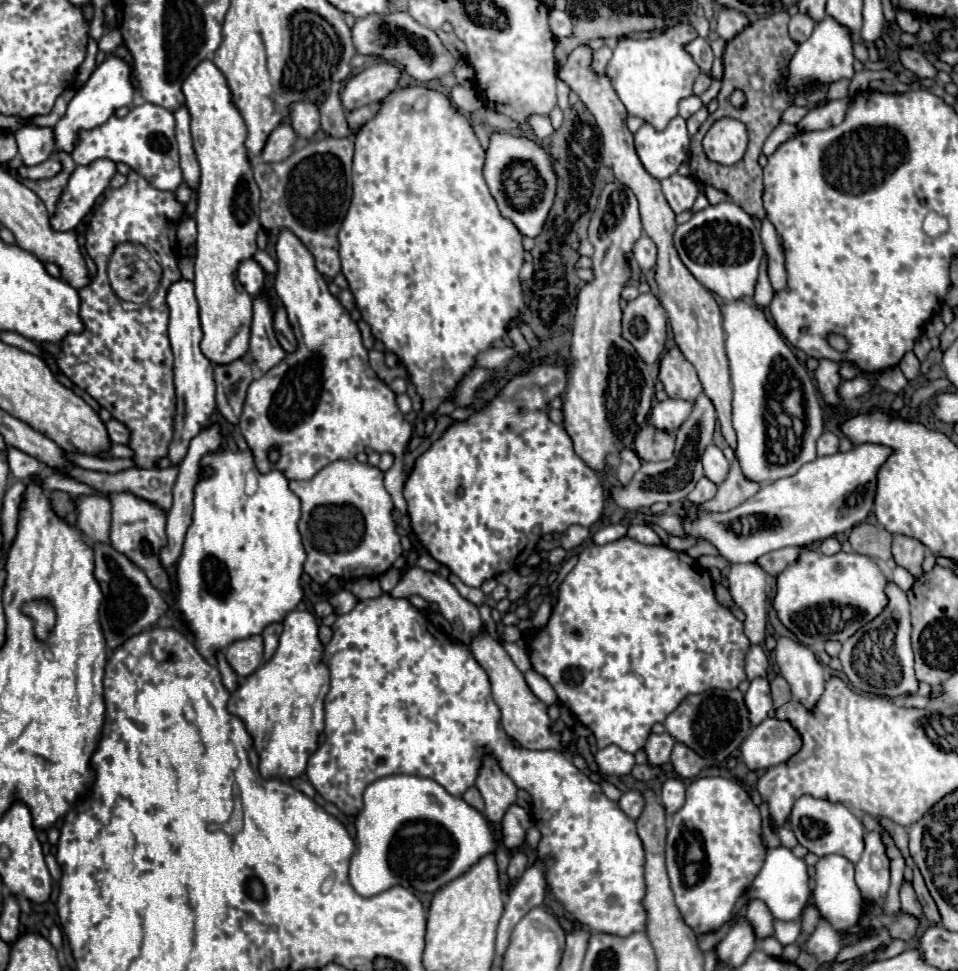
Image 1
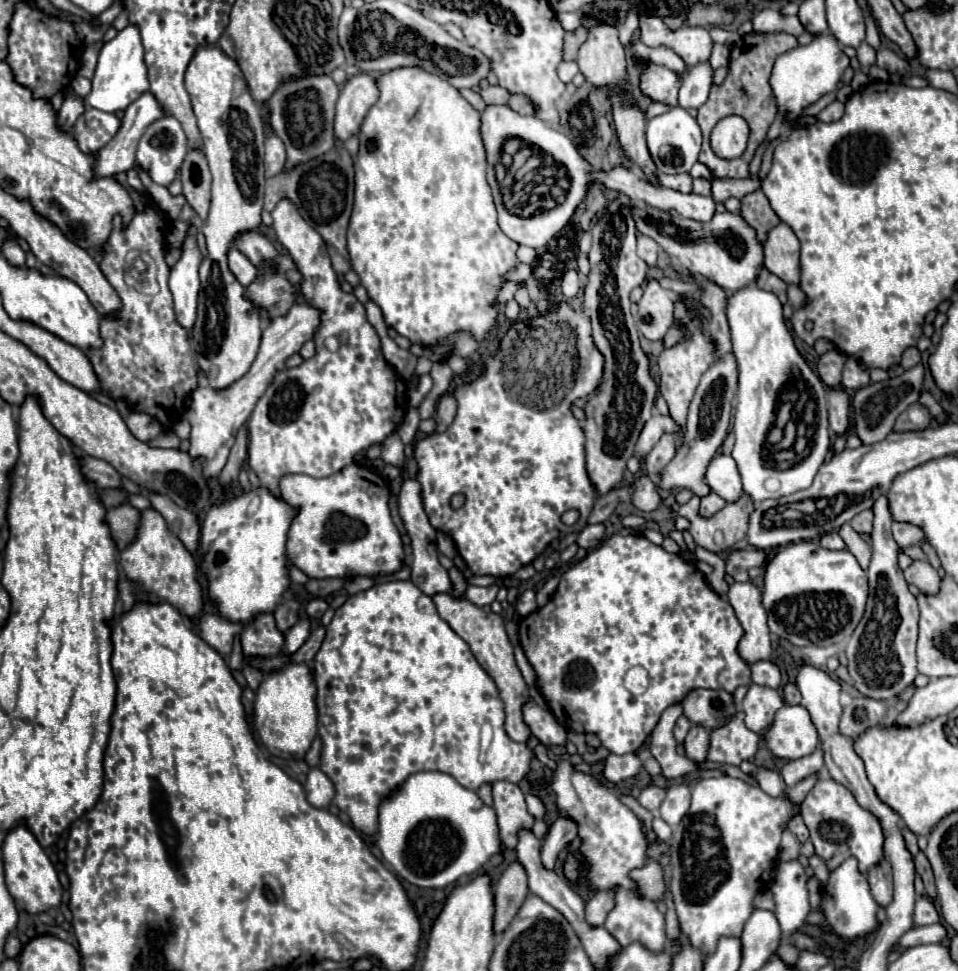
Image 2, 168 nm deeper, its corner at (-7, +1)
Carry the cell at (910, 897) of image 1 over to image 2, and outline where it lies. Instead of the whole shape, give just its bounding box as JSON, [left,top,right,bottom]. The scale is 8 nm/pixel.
[913,897,939,925]

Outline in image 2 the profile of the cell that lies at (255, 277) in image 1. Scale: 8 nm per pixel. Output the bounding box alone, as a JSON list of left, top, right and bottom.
[227,247,257,287]

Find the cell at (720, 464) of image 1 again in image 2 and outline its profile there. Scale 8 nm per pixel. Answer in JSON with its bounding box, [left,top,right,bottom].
[707,453,741,503]

